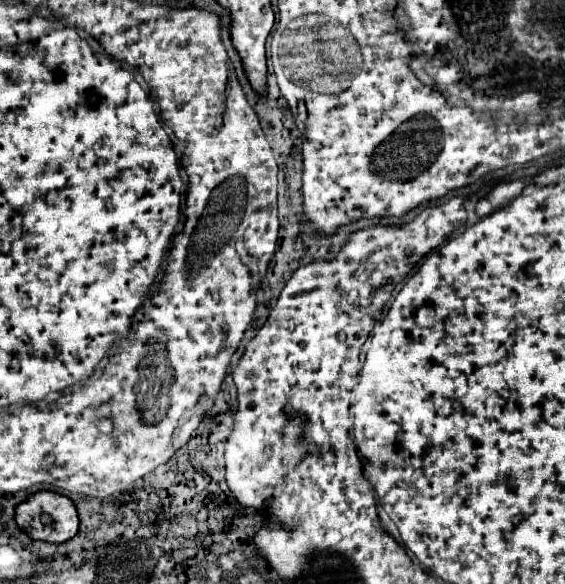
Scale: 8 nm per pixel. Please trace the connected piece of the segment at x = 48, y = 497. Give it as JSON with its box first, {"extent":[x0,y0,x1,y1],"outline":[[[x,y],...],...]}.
{"extent":[16,492,78,544],"outline":[[[36,492],[16,508],[18,526],[32,538],[60,544],[78,534],[78,512],[70,498],[56,492]]]}

